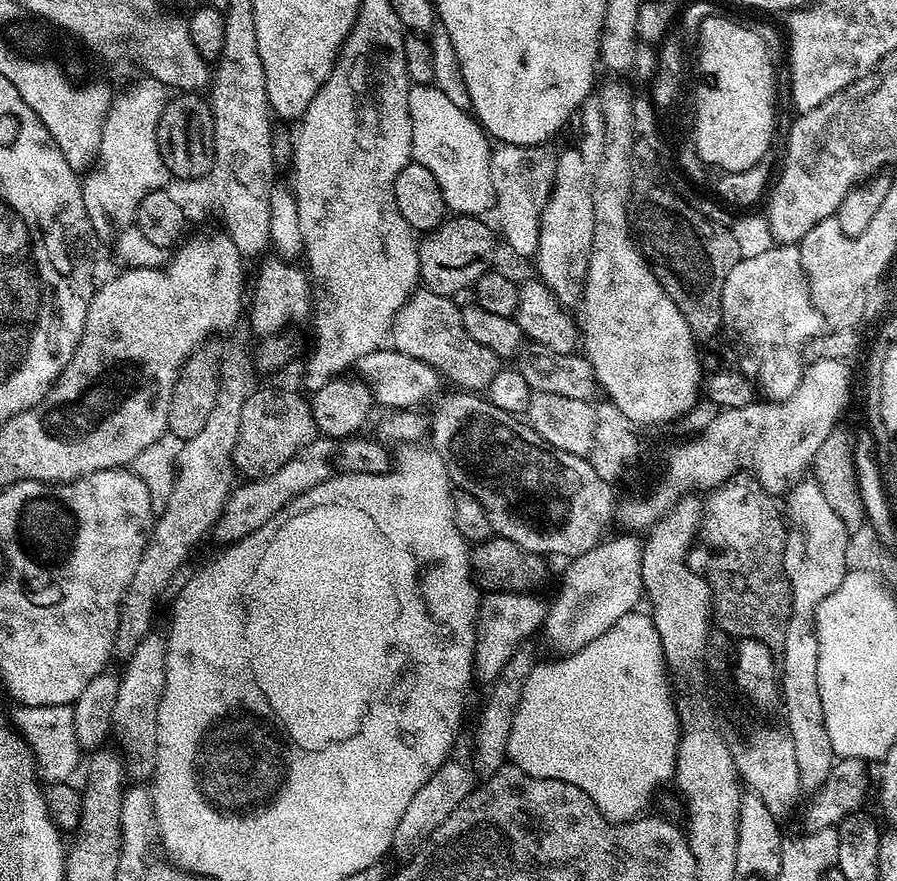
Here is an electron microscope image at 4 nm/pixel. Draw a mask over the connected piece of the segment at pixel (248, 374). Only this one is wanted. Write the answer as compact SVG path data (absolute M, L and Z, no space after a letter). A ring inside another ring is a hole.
M237 327L228 339L226 350L224 348L221 355L220 382L211 415L200 433L184 443L177 460L174 490L153 525L142 559L119 603L118 630L115 631L113 651L124 660L132 656L142 638L153 629L154 608L160 594L181 568L193 546L207 533L211 533L234 487L236 471L232 454L237 444L242 406L249 394L255 391L258 381L251 327Z

